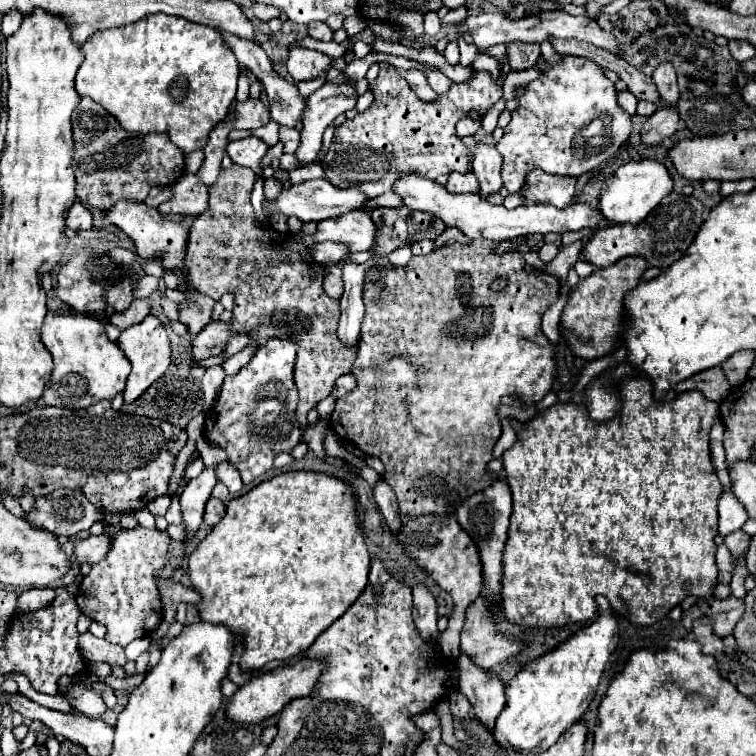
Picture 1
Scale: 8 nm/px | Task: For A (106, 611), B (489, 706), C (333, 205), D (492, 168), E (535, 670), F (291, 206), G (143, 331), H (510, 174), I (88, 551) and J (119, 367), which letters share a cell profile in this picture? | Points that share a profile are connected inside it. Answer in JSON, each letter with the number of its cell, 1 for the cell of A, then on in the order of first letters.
{"A":1,"B":2,"C":3,"D":4,"E":5,"F":3,"G":6,"H":7,"I":8,"J":9}

